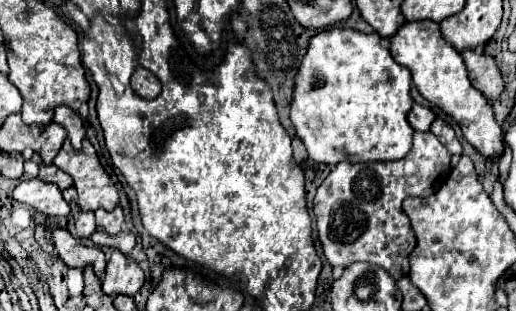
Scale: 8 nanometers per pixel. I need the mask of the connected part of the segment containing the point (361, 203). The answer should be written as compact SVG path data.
M414 132L410 154L398 162L336 164L314 198L318 238L326 260L340 268L348 268L354 262L370 262L382 266L394 280L408 274L408 256L416 242L402 202L410 196L434 194L448 176L448 162L450 154L434 134Z

